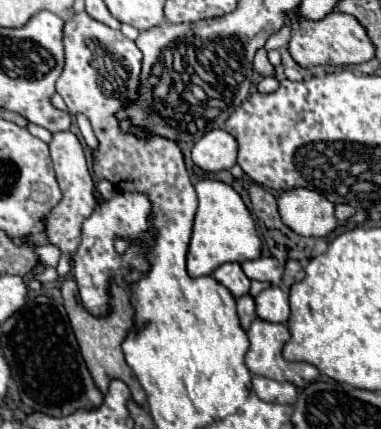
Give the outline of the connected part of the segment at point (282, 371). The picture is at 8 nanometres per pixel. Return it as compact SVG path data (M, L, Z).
M257 317L251 323L251 327L247 329L247 337L251 341L251 347L247 351L245 363L253 375L263 375L263 377L269 377L275 381L289 381L289 383L295 383L295 387L305 387L307 383L313 383L319 377L319 371L315 365L311 365L311 363L289 363L283 359L281 349L285 345L285 341L291 337L285 323L269 323L269 321L263 321Z

